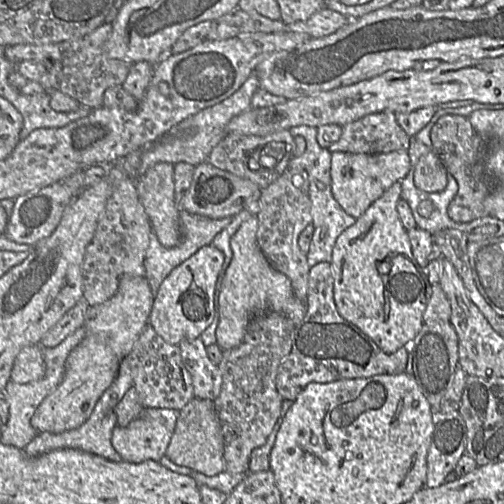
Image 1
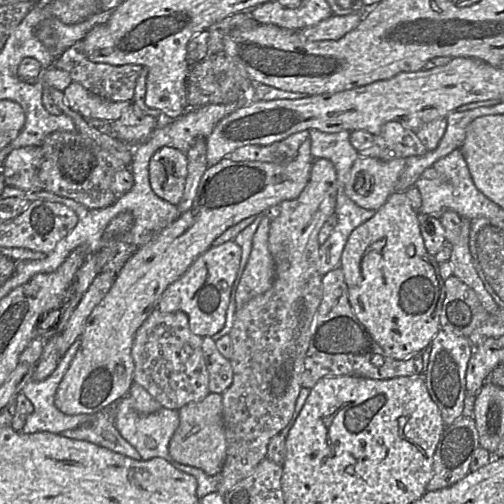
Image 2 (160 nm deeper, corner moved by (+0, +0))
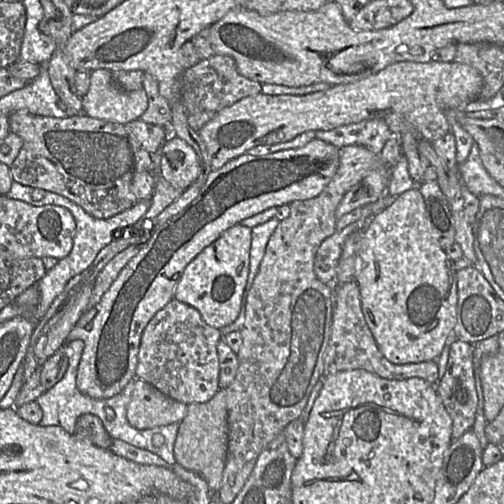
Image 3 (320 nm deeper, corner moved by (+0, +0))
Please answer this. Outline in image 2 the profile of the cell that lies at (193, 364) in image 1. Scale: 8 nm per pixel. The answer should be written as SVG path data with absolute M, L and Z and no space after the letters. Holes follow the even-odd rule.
M212 336L203 338L202 350L209 373L209 391L223 394L233 381L231 362L217 350L216 342Z

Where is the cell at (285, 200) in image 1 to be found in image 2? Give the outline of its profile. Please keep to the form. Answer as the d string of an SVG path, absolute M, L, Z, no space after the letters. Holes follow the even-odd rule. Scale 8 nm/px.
M315 159L303 191L297 198L281 202L279 215L270 221L268 248L275 264L272 286L235 312L235 320L228 333L232 343L229 360L233 368L233 381L222 394L226 460L217 492L224 496L266 458L270 440L288 425L294 415L302 389L301 377L309 347L310 326L322 299L322 276L318 272L318 234L323 224L334 214L337 188L337 172L333 163L327 159Z

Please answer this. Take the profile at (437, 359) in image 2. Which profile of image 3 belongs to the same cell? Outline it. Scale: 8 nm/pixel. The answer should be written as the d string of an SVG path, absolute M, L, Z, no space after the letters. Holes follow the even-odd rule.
M459 339L449 346L449 355L446 371L443 377L435 385L446 411L452 420L451 439L460 438L466 431L473 427L478 397L475 387L473 370L473 345Z

